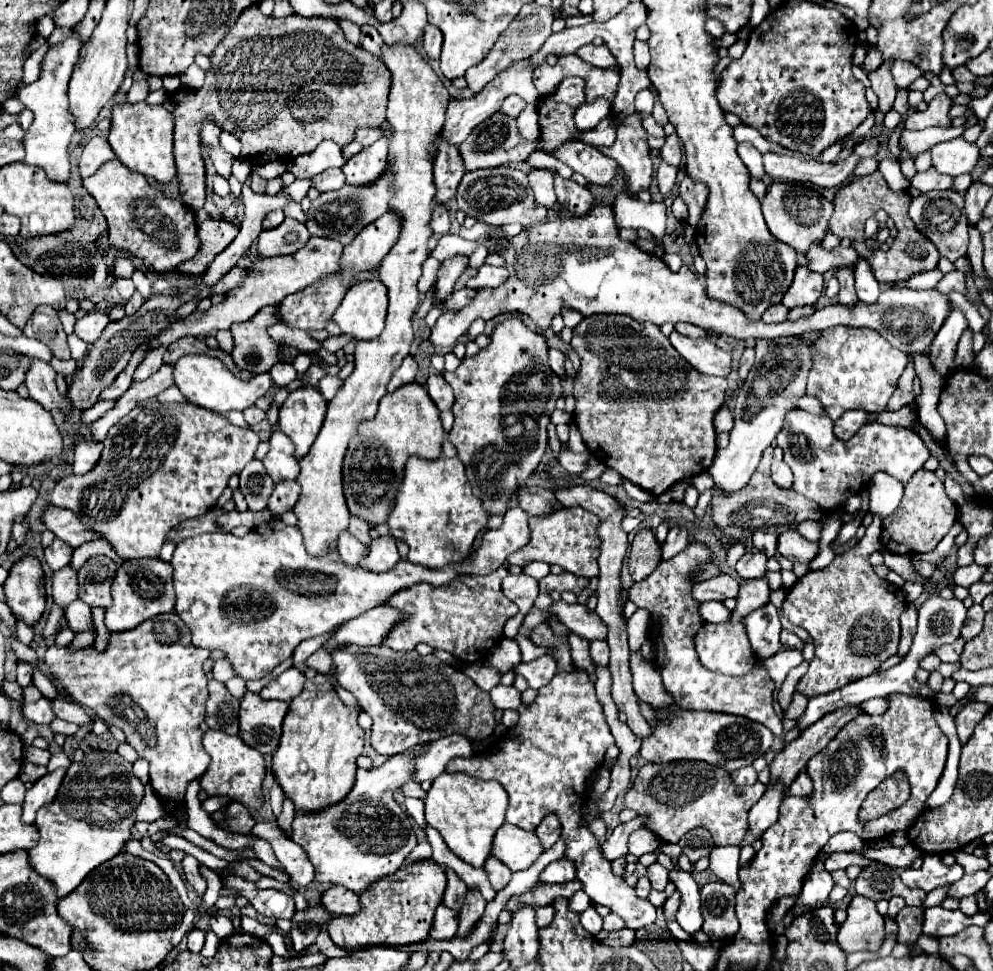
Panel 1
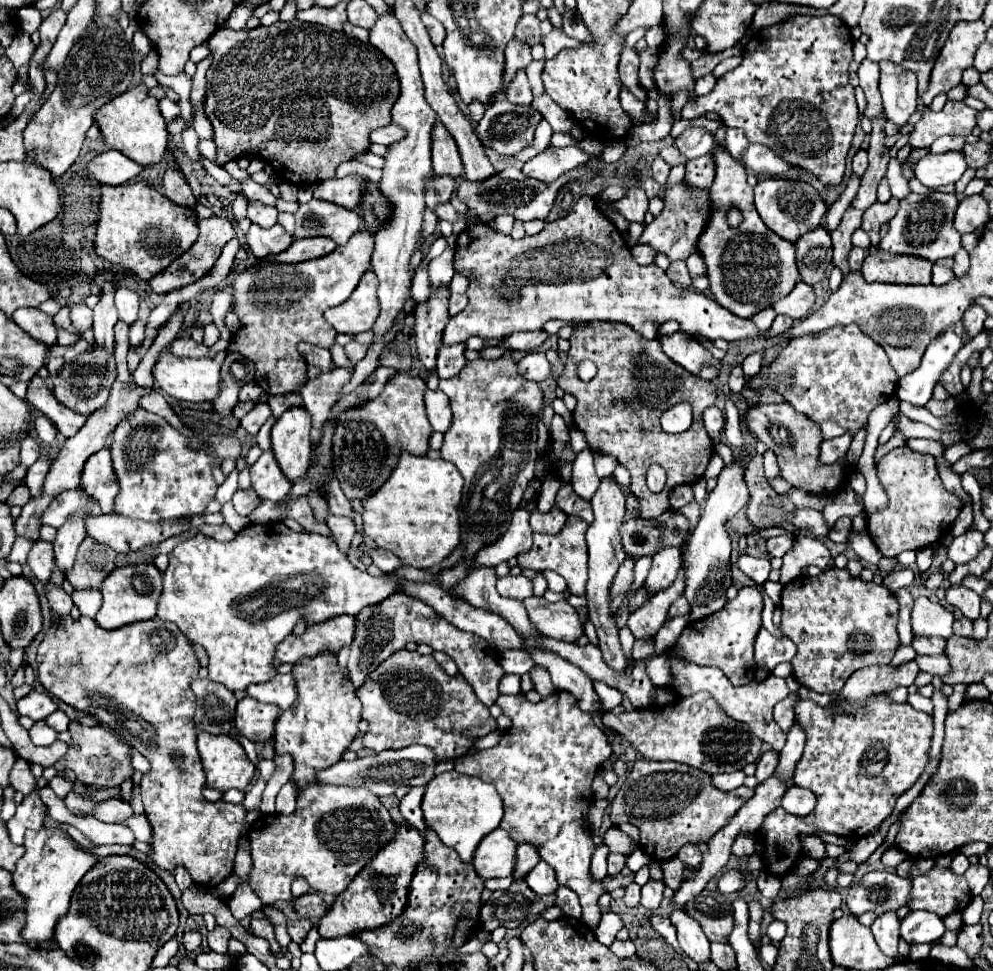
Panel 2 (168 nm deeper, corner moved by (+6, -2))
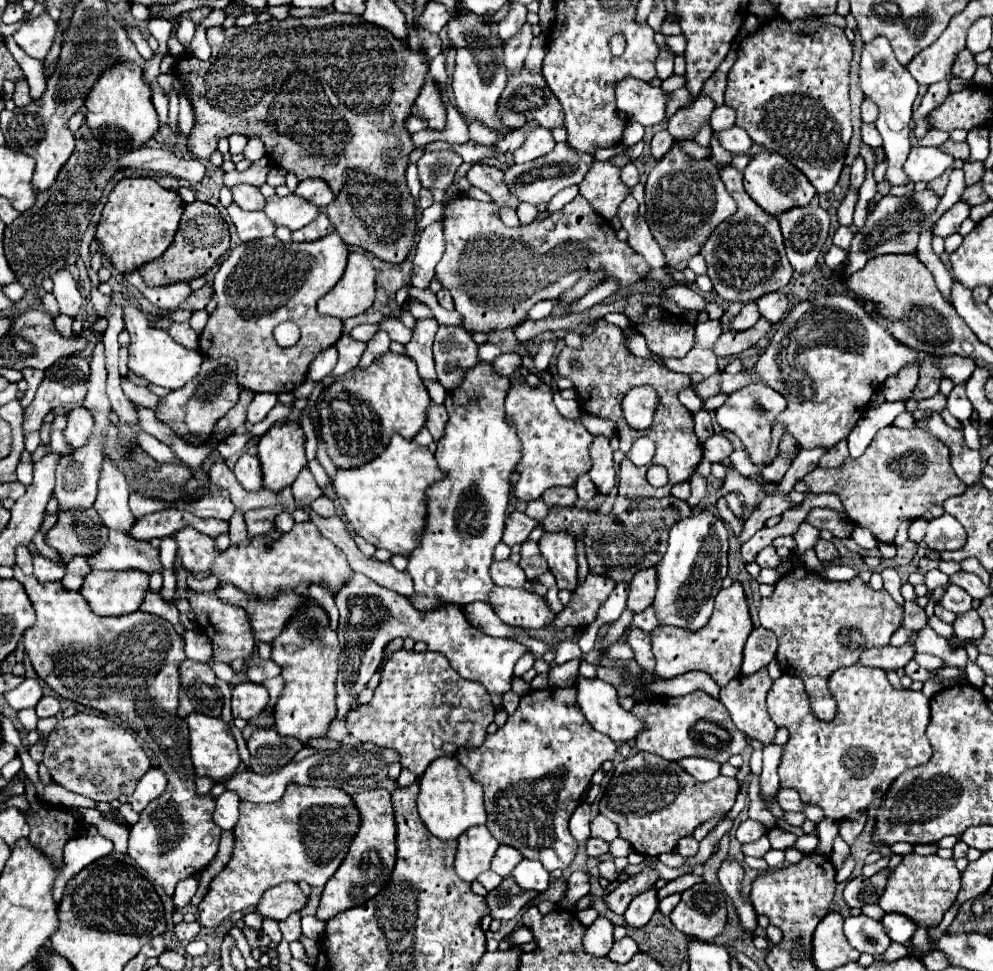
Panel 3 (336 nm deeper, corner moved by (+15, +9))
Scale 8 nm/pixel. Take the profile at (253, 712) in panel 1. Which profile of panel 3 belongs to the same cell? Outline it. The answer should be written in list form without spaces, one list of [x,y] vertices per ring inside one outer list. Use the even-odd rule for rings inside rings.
[[[242,682],[232,690],[232,716],[252,720],[268,704],[268,690],[262,684]]]

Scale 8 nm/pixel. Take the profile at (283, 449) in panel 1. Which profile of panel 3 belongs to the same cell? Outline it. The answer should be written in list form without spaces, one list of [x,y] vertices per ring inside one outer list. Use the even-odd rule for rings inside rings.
[[[242,454],[234,466],[234,474],[244,490],[260,488],[260,462],[256,462],[256,456]]]

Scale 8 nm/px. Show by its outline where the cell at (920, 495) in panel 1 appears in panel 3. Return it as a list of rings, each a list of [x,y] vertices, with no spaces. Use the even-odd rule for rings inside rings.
[[[886,426],[884,430],[880,430],[880,434],[876,434],[872,444],[860,458],[846,458],[838,468],[816,468],[812,474],[808,474],[808,478],[804,478],[804,482],[808,486],[808,492],[812,494],[836,494],[842,500],[848,518],[856,526],[868,528],[878,542],[888,544],[894,542],[896,530],[904,520],[918,520],[932,504],[942,506],[946,498],[960,496],[966,490],[966,484],[960,482],[950,466],[948,448],[938,438],[932,438],[932,434],[920,428],[902,430],[896,426]]]

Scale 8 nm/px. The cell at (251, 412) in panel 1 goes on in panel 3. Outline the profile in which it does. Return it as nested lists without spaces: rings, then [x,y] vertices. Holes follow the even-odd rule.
[[[268,392],[256,394],[254,400],[248,406],[248,422],[256,424],[256,422],[264,420],[266,414],[276,406],[276,402],[278,402],[278,396],[276,394],[268,394]]]

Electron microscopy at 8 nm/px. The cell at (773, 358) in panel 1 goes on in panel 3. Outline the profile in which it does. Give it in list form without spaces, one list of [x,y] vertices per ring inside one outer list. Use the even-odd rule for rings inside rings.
[[[708,510],[696,512],[692,518],[672,526],[668,550],[656,566],[658,590],[652,606],[660,626],[676,626],[696,632],[710,620],[714,598],[722,588],[722,580],[726,578],[726,552],[728,530],[724,522]]]

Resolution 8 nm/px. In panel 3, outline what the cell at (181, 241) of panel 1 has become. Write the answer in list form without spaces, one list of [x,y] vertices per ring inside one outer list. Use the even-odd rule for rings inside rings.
[[[124,178],[108,196],[96,238],[104,244],[104,254],[112,266],[126,274],[166,252],[174,240],[182,212],[184,202],[178,192],[162,188],[154,178]]]

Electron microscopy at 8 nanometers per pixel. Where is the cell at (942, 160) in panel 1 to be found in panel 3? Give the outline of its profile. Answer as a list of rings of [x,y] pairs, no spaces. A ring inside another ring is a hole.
[[[912,148],[904,162],[904,172],[914,184],[930,182],[938,178],[946,168],[950,168],[952,162],[954,158],[944,154],[940,148]]]

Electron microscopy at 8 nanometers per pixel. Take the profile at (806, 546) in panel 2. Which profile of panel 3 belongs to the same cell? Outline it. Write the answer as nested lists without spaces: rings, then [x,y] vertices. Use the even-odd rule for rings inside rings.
[[[818,540],[818,544],[814,546],[816,548],[816,554],[818,554],[818,558],[824,562],[834,562],[840,554],[838,554],[838,550],[836,550],[836,546],[832,544],[832,542],[828,542],[828,540]]]

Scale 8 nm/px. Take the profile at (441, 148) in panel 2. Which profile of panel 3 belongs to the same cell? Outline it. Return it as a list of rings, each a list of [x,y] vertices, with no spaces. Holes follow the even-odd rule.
[[[428,78],[424,82],[420,96],[416,98],[416,106],[412,108],[412,114],[420,114],[420,118],[428,118],[428,128],[444,130],[444,126],[446,126],[446,106],[442,102],[440,88],[432,78]]]

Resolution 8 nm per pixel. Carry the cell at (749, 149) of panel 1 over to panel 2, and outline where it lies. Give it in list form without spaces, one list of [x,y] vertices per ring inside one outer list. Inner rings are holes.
[[[727,129],[725,143],[727,143],[729,153],[731,153],[731,155],[733,155],[733,159],[737,159],[737,161],[743,157],[745,147],[749,145],[749,141],[747,141],[747,139],[745,139],[745,135],[741,133],[741,129]]]

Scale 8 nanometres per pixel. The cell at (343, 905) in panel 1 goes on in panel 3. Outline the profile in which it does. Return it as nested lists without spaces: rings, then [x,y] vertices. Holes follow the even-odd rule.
[[[284,882],[264,892],[264,896],[256,906],[256,912],[262,918],[272,918],[280,922],[286,920],[290,914],[300,912],[304,906],[306,906],[306,896],[302,894],[300,886],[294,882]]]

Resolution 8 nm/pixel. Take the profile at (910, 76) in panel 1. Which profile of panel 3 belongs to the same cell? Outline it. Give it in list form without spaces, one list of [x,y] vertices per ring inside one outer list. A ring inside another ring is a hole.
[[[884,36],[874,38],[872,42],[864,44],[862,48],[862,60],[860,60],[860,90],[864,92],[866,98],[876,102],[878,106],[878,120],[874,122],[880,136],[884,138],[884,152],[888,160],[886,168],[886,182],[890,186],[906,186],[910,180],[902,170],[904,158],[910,152],[910,118],[912,118],[912,104],[918,94],[918,84],[910,76],[910,72],[896,60],[890,42]]]

